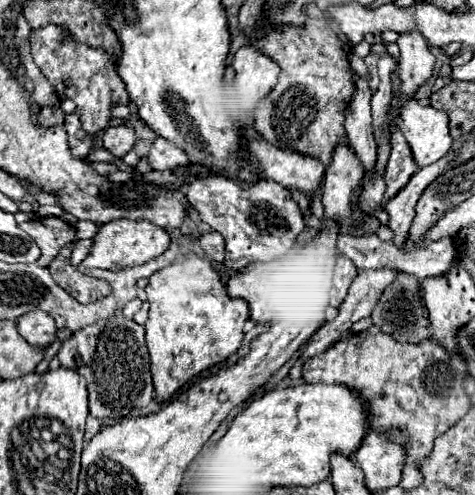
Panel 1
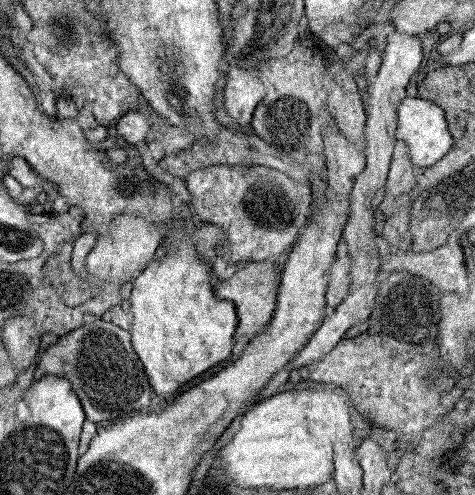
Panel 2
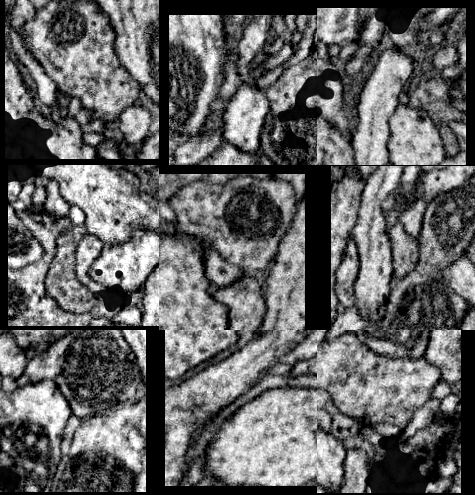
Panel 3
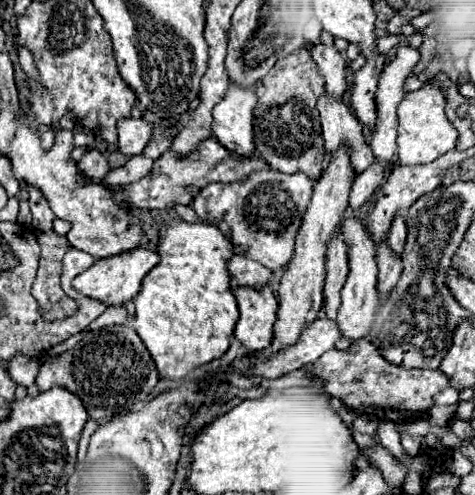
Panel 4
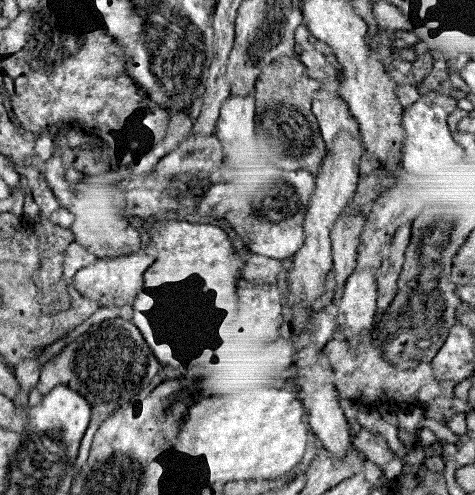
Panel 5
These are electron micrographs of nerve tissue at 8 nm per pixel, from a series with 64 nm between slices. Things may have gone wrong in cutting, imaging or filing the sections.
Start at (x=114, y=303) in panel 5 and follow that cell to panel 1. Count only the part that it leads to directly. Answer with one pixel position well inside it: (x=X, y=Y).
(x=127, y=243)

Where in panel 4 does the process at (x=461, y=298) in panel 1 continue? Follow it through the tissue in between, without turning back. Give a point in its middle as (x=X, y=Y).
(x=464, y=364)

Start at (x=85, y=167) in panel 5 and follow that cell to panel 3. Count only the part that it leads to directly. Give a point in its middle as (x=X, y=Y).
(x=109, y=153)

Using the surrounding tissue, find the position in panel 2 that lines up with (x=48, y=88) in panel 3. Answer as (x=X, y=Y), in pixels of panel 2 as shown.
(x=46, y=97)

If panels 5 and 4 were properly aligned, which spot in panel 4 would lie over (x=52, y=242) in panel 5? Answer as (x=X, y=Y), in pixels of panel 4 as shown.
(x=47, y=252)

